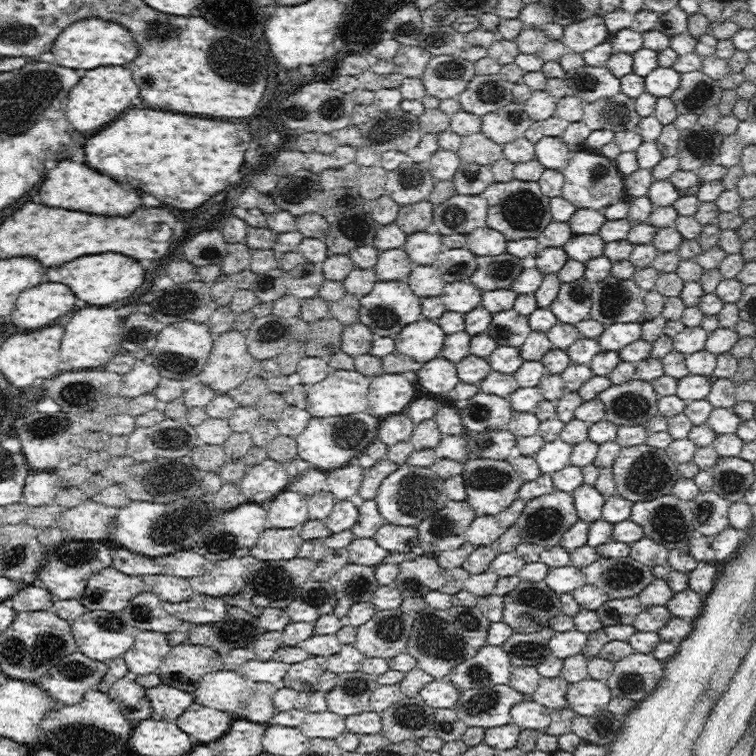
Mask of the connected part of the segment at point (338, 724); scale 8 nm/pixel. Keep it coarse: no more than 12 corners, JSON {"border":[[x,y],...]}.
{"border":[[307,713],[300,725],[309,738],[334,739],[347,731],[345,716]]}

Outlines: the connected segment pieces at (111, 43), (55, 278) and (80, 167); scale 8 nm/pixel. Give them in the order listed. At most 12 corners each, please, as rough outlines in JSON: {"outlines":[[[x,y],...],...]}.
{"outlines":[[[92,17],[62,30],[60,66],[132,62],[140,46],[122,24]],[[90,254],[46,272],[76,298],[108,306],[144,280],[138,260]],[[62,160],[48,172],[46,206],[130,216],[142,202],[110,176]]]}

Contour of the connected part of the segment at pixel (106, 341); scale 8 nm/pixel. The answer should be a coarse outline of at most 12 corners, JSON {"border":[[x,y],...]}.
{"border":[[82,308],[64,328],[62,362],[106,366],[120,348],[114,308]]}

